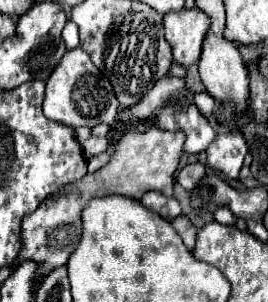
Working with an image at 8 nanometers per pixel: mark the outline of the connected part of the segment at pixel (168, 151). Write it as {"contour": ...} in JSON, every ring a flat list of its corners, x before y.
{"contour":[[146,118,146,130,130,128,128,132,124,132,118,138,116,152,106,166,102,166,94,174,86,174,78,182,68,184,60,192,50,194,32,214,22,220,22,248,16,258,16,264,24,260,34,260,42,264,36,284,46,272,64,266,74,248,78,246,78,240,82,238,82,210,92,198,124,194,140,200,142,194,148,190,158,190,164,196,172,196,174,172,178,168,180,156,184,154,184,140,184,132,156,128,156,122,152,122,152,118]]}

